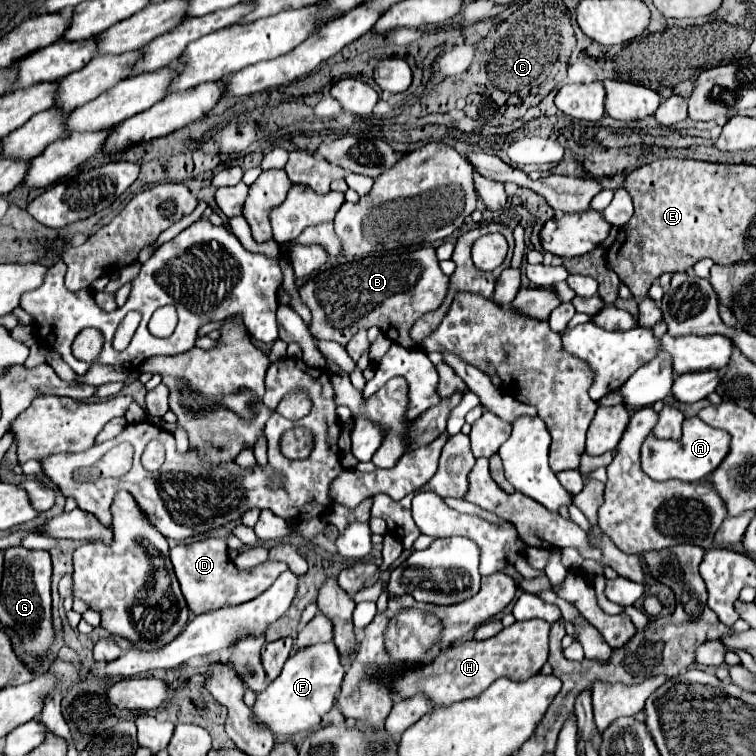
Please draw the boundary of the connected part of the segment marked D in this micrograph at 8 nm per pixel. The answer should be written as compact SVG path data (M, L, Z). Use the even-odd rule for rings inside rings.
M214 537L198 539L194 543L184 543L170 549L174 573L192 613L198 615L220 609L224 605L240 605L244 601L250 601L264 593L278 579L278 575L288 569L286 563L262 563L258 567L252 567L252 571L238 571L238 567L234 567L234 563L228 559L226 551L226 543Z

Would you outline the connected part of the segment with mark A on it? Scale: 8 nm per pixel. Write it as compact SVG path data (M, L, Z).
M690 417L684 419L680 441L662 441L654 437L648 437L644 441L642 457L640 457L642 471L654 481L680 479L686 483L696 483L708 477L720 465L720 461L728 453L728 443L730 443L730 435L726 431L702 423L698 417Z

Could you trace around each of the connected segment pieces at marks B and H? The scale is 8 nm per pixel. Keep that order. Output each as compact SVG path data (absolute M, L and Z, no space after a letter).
M420 247L410 253L398 253L398 255L384 253L384 255L364 257L358 261L350 261L350 263L340 263L332 269L320 271L314 277L310 277L302 287L298 287L298 295L300 295L300 301L312 313L312 323L308 331L314 339L326 339L326 341L336 341L340 345L346 345L358 329L370 329L372 325L376 325L384 333L392 333L392 335L386 335L388 339L404 347L410 347L410 345L414 347L414 341L410 341L408 337L412 323L420 319L424 313L436 311L442 305L448 293L448 283L450 279L448 275L442 273L434 247Z
M530 619L514 623L502 629L498 635L486 641L464 641L452 645L448 651L440 653L428 665L416 665L414 669L404 669L392 679L392 687L400 697L412 697L416 693L426 693L436 707L450 705L462 699L476 697L484 693L498 677L510 677L514 681L524 681L532 677L548 659L548 631L550 625L542 619Z

